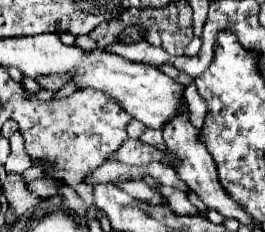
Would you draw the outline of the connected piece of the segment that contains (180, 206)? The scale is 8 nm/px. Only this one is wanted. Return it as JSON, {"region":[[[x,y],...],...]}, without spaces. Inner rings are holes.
{"region":[[[161,186],[161,192],[163,192],[163,198],[169,200],[169,208],[175,214],[183,214],[183,216],[203,216],[203,212],[199,208],[195,208],[187,200],[187,194],[183,190],[177,190],[177,188],[171,188],[171,186]]]}

